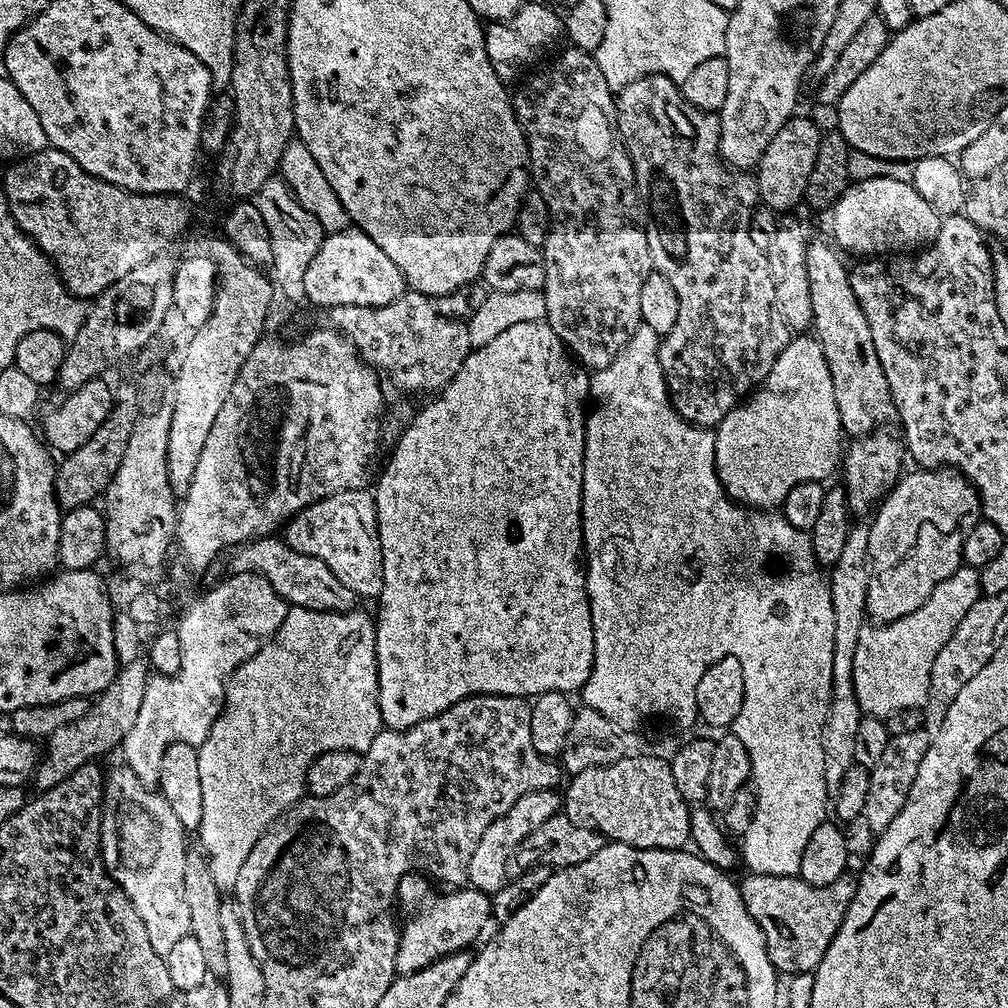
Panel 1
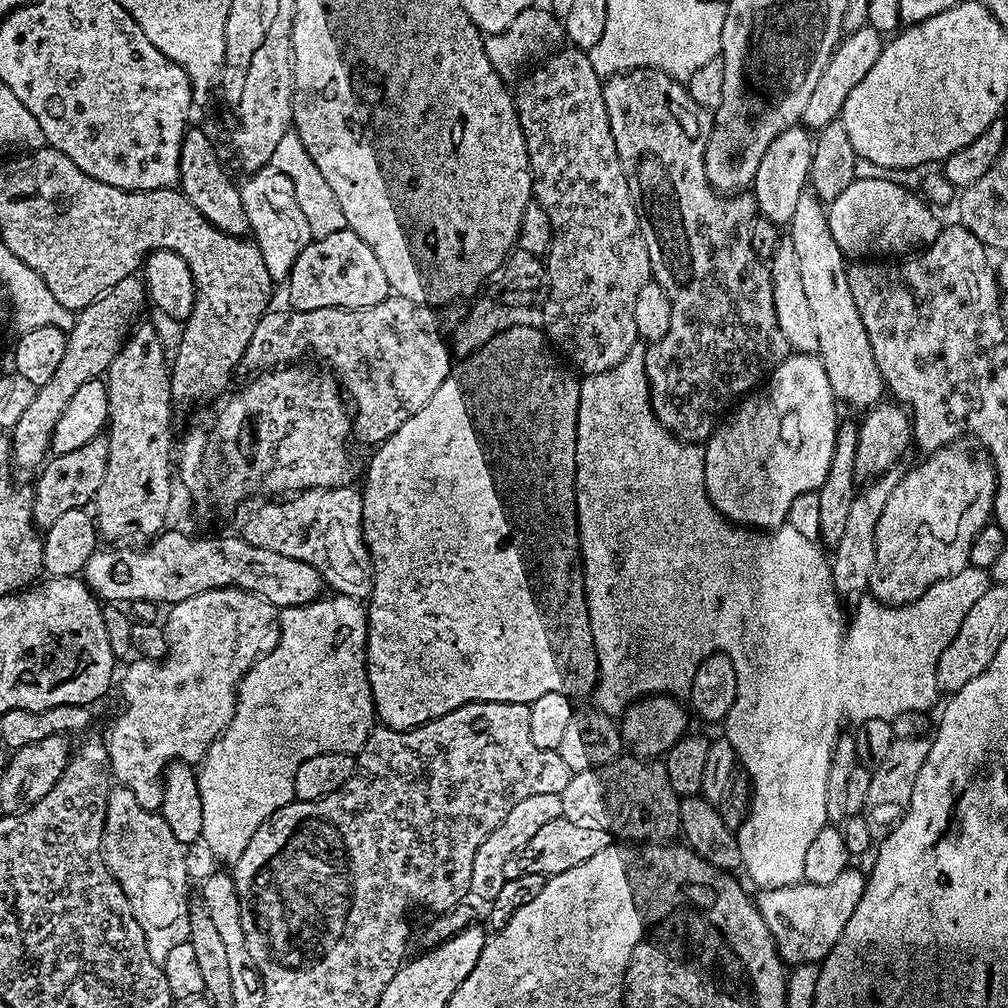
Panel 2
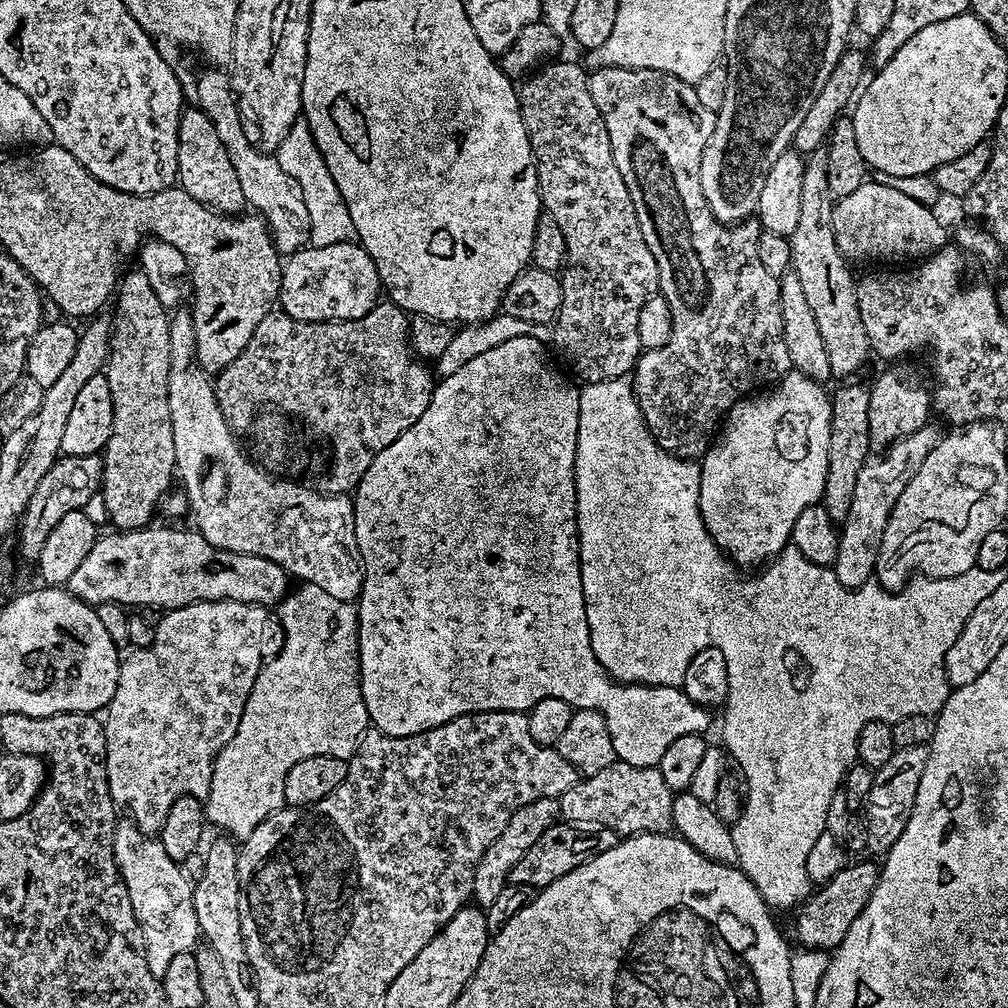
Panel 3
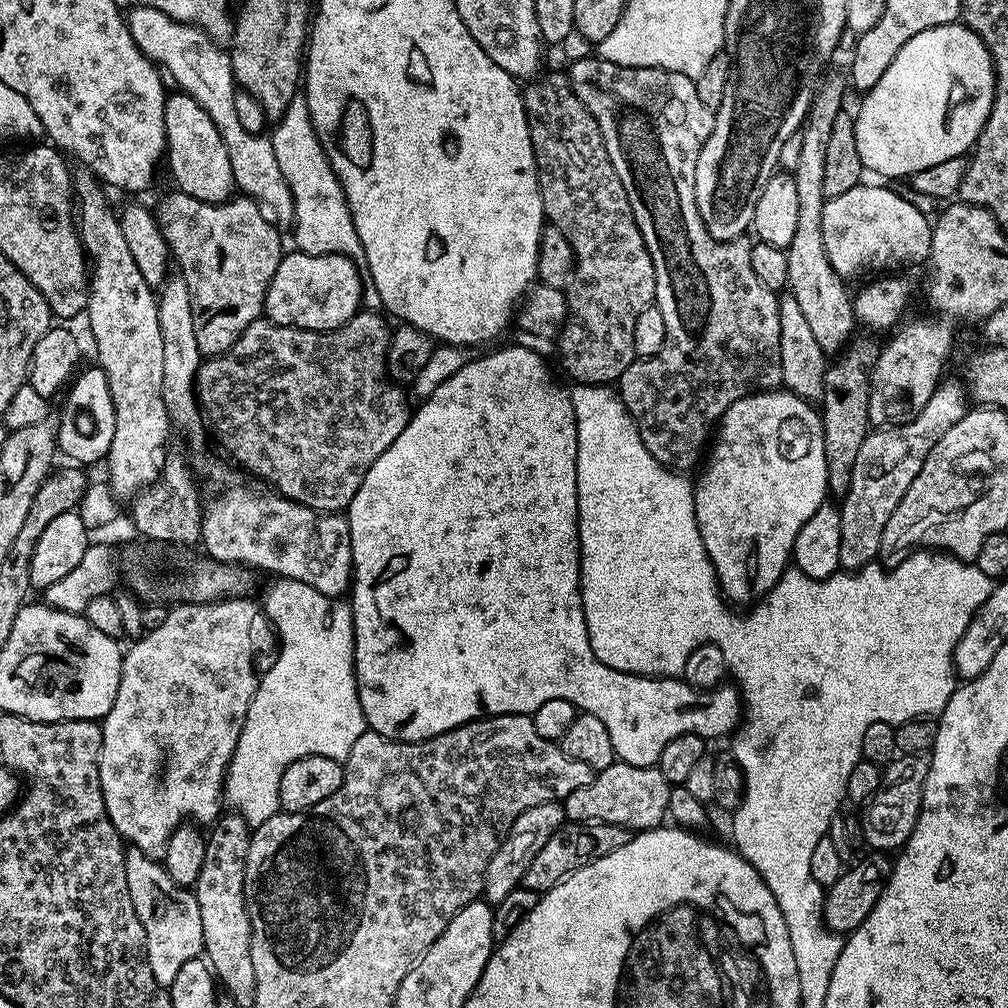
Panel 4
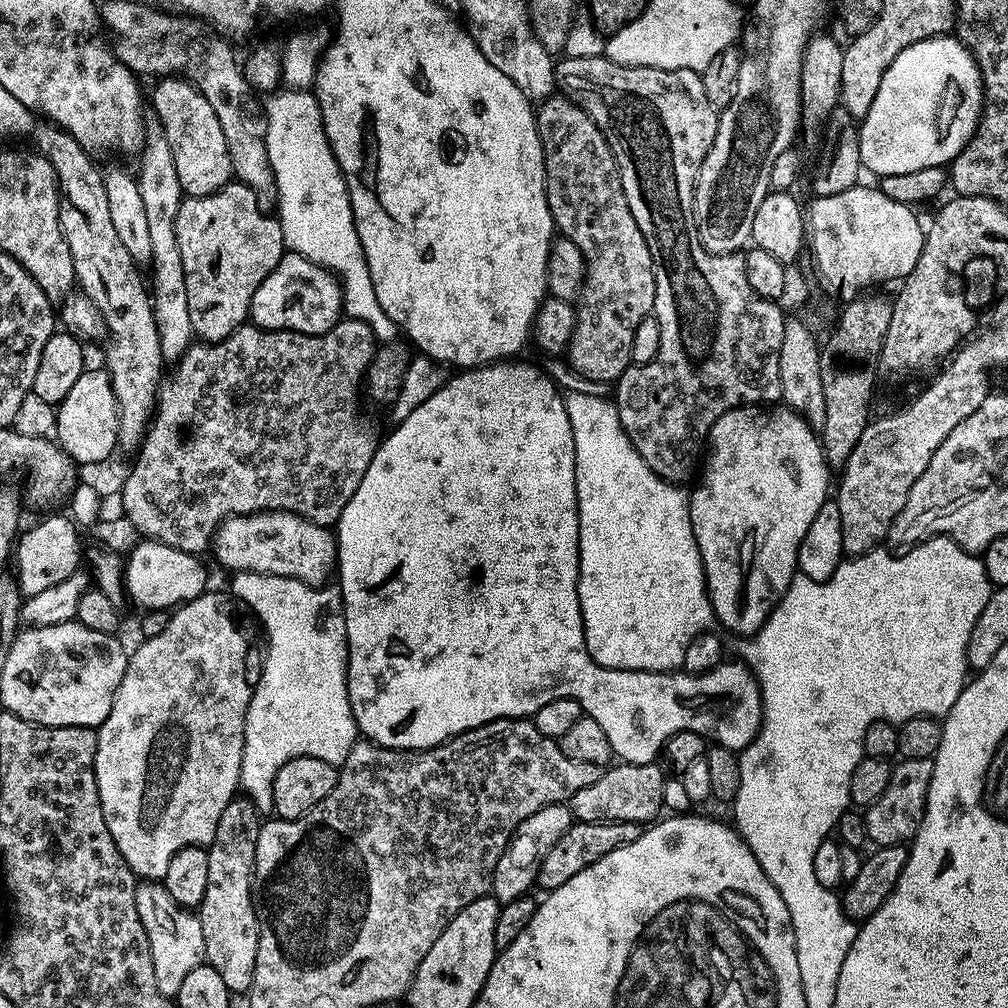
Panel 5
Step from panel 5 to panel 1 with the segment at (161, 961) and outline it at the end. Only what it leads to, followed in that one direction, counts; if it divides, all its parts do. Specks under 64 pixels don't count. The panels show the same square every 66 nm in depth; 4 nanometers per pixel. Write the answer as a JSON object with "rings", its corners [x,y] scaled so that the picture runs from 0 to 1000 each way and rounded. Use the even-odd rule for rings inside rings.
{"rings":[[[118,760],[119,762],[106,763],[101,779],[101,801],[99,804],[99,854],[103,856],[103,862],[106,863],[107,869],[114,877],[125,887],[125,891],[129,891],[129,895],[133,899],[133,903],[137,903],[137,911],[141,911],[141,919],[145,919],[145,931],[149,931],[149,938],[153,938],[153,942],[157,945],[164,945],[169,942],[169,938],[173,938],[177,935],[177,931],[188,928],[187,920],[188,919],[188,910],[185,908],[185,895],[181,895],[181,863],[185,846],[183,846],[183,832],[185,826],[181,818],[177,815],[177,812],[173,812],[173,806],[169,804],[169,800],[165,800],[165,792],[161,792],[158,785],[146,782],[142,778],[140,771],[132,766],[126,760]]]}

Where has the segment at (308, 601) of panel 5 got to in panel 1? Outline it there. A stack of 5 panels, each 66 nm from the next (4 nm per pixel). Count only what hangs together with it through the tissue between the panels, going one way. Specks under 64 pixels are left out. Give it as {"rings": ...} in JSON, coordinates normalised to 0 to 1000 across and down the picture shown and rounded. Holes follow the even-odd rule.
{"rings":[[[290,603],[281,621],[273,632],[266,636],[250,650],[243,659],[237,659],[234,666],[226,672],[222,685],[222,703],[212,716],[205,732],[196,739],[196,776],[200,780],[200,815],[196,822],[198,837],[202,840],[201,848],[208,867],[212,871],[212,879],[217,883],[233,882],[236,871],[236,858],[244,855],[244,847],[252,843],[252,835],[266,821],[278,807],[284,805],[292,795],[303,789],[302,772],[308,756],[315,752],[323,744],[351,744],[360,747],[371,736],[371,732],[379,724],[377,697],[375,696],[375,677],[373,676],[373,621],[368,610],[358,605],[348,607],[313,607],[303,603]]]}

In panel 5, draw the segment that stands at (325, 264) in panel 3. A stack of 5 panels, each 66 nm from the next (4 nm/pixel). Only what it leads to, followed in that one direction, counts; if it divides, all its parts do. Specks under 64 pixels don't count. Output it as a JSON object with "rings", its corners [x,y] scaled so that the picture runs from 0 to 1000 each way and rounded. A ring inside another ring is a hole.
{"rings":[[[284,252],[276,264],[252,288],[248,317],[253,324],[269,329],[299,329],[314,333],[337,320],[341,309],[341,287],[326,267],[308,260],[302,254]]]}

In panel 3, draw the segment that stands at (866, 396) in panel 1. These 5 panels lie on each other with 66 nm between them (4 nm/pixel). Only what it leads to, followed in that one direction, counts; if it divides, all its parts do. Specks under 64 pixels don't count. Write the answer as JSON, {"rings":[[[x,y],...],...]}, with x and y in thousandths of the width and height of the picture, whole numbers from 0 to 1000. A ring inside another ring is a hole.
{"rings":[[[814,145],[801,152],[796,173],[796,200],[792,200],[792,220],[788,224],[788,232],[782,235],[784,248],[786,249],[785,269],[790,270],[793,280],[796,280],[797,291],[800,292],[800,302],[808,317],[812,321],[812,330],[815,333],[819,352],[823,359],[824,372],[833,375],[845,375],[849,368],[860,359],[863,354],[861,336],[859,335],[859,323],[855,323],[855,312],[851,312],[851,296],[849,295],[850,279],[845,278],[845,270],[842,259],[831,248],[827,236],[827,216],[825,208],[827,196],[823,192],[821,181],[821,149]]]}

